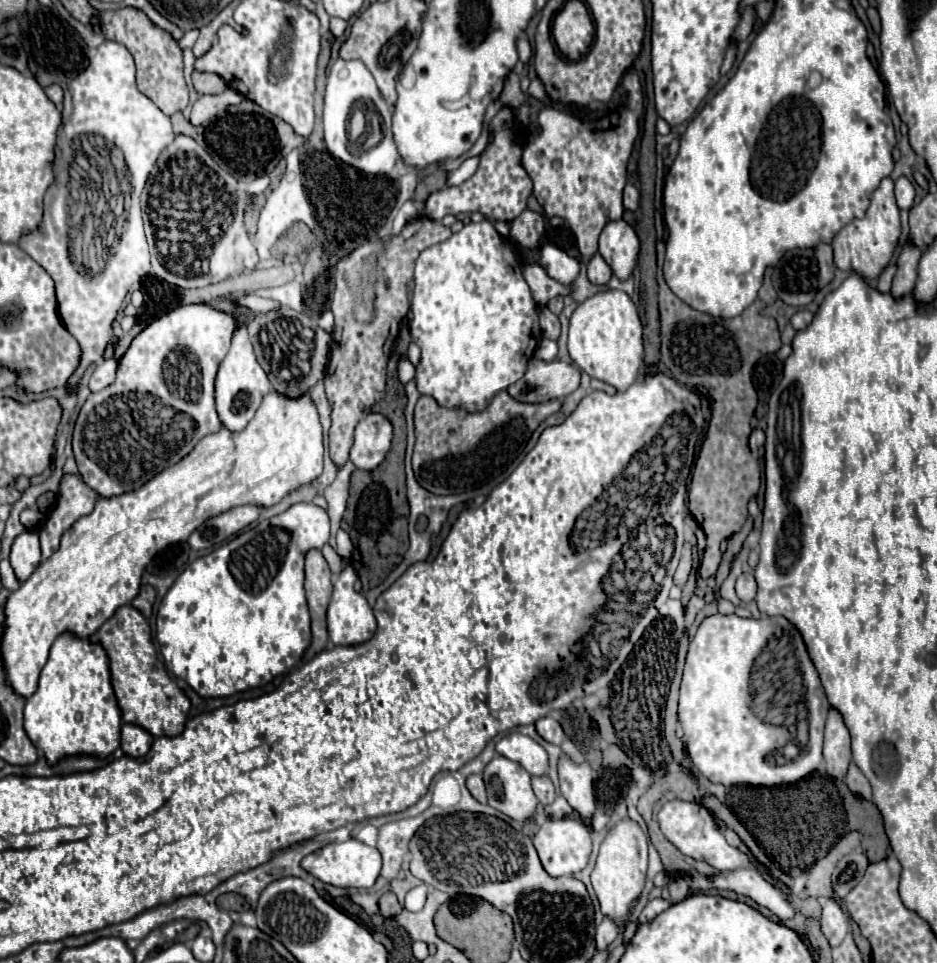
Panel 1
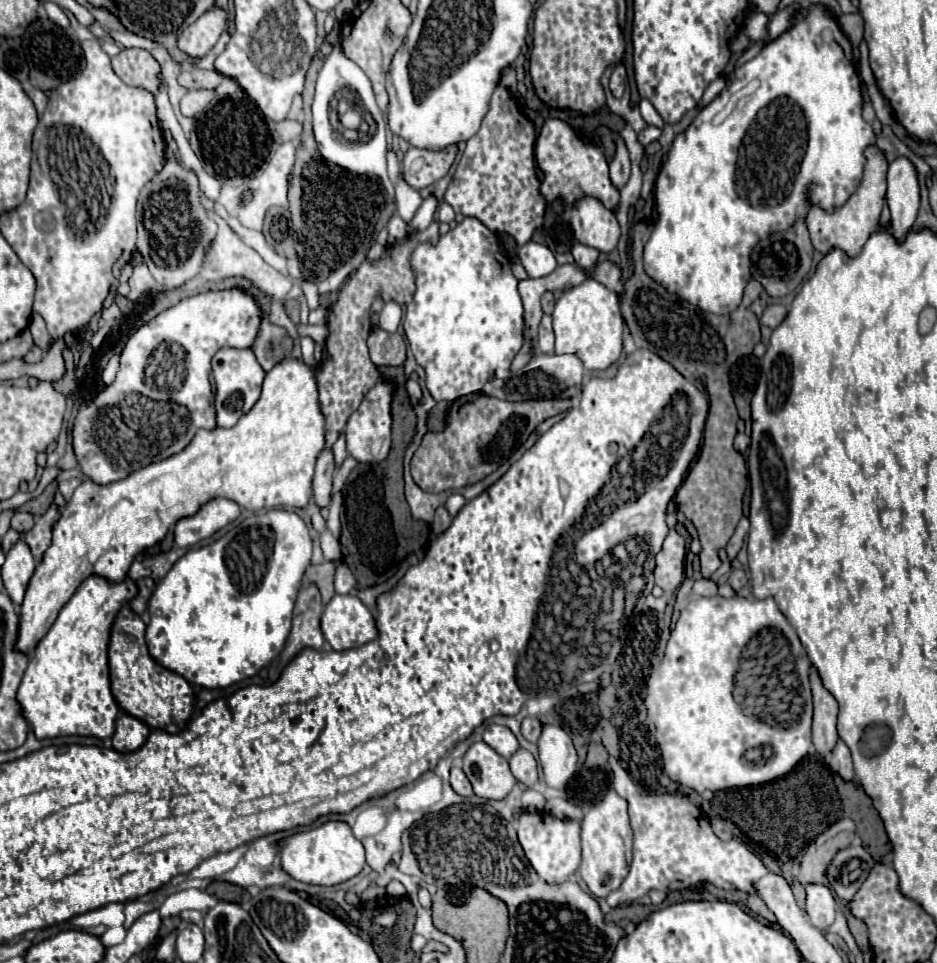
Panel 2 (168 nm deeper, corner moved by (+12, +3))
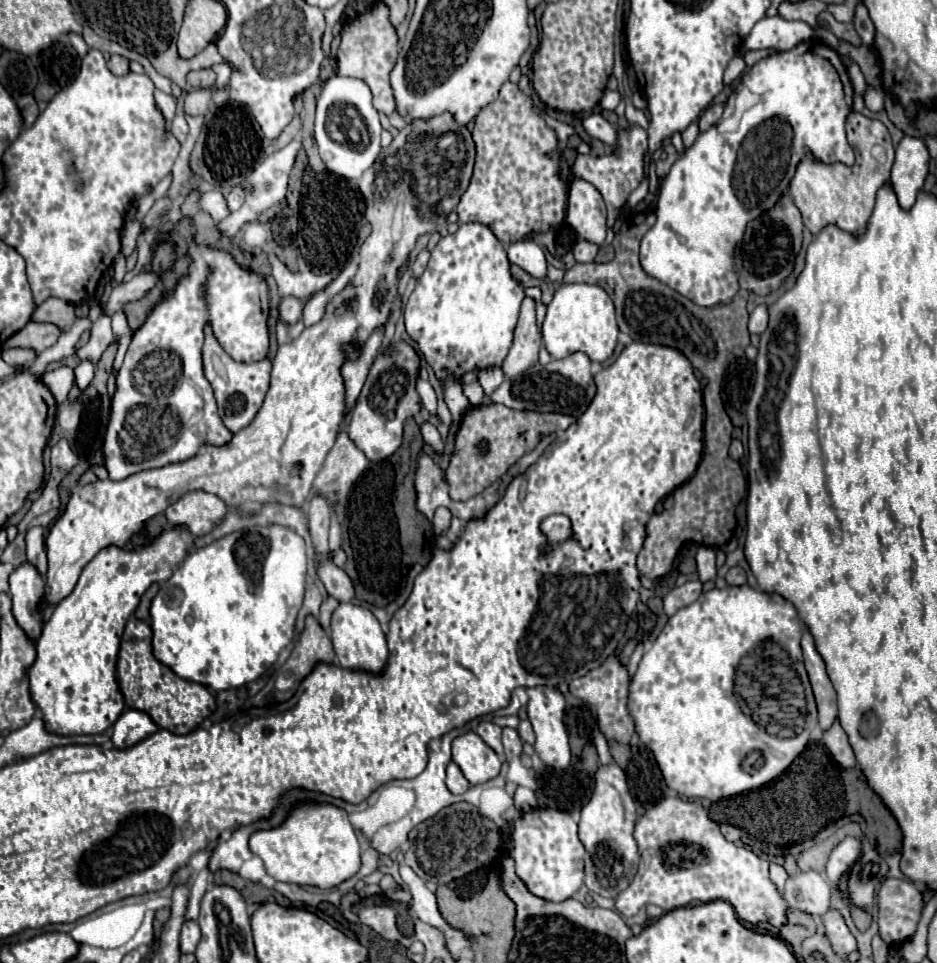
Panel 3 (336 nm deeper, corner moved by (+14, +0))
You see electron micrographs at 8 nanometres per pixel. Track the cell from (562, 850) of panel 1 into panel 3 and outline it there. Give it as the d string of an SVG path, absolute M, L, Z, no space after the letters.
M534 809L523 812L513 823L510 836L512 857L516 861L518 877L532 893L548 901L564 901L572 897L584 881L584 847L578 839L578 825L564 811Z

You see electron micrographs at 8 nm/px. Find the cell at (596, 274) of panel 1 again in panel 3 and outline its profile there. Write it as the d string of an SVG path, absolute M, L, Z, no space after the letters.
M580 239L580 241L574 245L574 259L576 259L578 263L590 263L590 261L594 261L596 253L598 253L598 247L596 247L594 243L584 241L584 239Z

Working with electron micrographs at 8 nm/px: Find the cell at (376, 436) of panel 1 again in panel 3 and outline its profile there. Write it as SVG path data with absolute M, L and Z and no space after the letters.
M394 343L394 349L396 353L392 357L378 355L378 359L374 361L348 423L348 437L370 461L382 461L400 447L404 421L420 407L416 393L420 357L406 343Z

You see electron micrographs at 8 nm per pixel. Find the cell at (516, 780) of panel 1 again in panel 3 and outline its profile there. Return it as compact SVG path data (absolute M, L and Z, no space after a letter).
M464 733L452 743L452 759L472 787L498 777L502 767L498 755L476 733Z

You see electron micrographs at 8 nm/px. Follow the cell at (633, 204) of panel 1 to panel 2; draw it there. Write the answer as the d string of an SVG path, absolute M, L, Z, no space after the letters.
M616 138L616 154L610 162L610 180L614 182L614 186L622 188L628 182L630 176L630 158L628 158L628 150L622 138Z

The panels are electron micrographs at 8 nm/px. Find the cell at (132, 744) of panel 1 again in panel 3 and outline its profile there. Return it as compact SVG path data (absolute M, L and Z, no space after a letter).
M128 709L120 715L120 719L112 727L112 743L116 749L128 749L156 731L158 731L156 723L146 713Z

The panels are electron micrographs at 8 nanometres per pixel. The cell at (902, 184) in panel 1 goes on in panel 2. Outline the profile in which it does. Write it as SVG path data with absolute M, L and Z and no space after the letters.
M900 156L888 166L888 194L886 194L890 214L892 214L892 232L896 238L904 238L910 226L916 220L920 208L920 184L914 164Z

